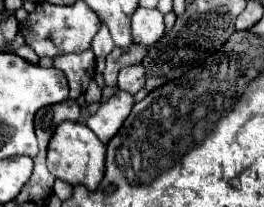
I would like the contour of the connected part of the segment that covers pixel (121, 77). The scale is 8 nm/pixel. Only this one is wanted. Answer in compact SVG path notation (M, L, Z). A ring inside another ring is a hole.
M126 66L118 74L118 88L126 90L128 94L136 94L144 86L144 68L138 66Z

